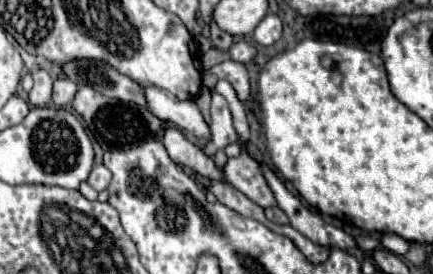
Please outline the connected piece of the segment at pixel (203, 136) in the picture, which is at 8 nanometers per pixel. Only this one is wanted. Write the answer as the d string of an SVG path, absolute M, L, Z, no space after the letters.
M145 88L149 110L167 122L173 122L185 134L195 136L199 142L211 142L211 128L205 122L195 100L177 100L171 92L159 88Z

